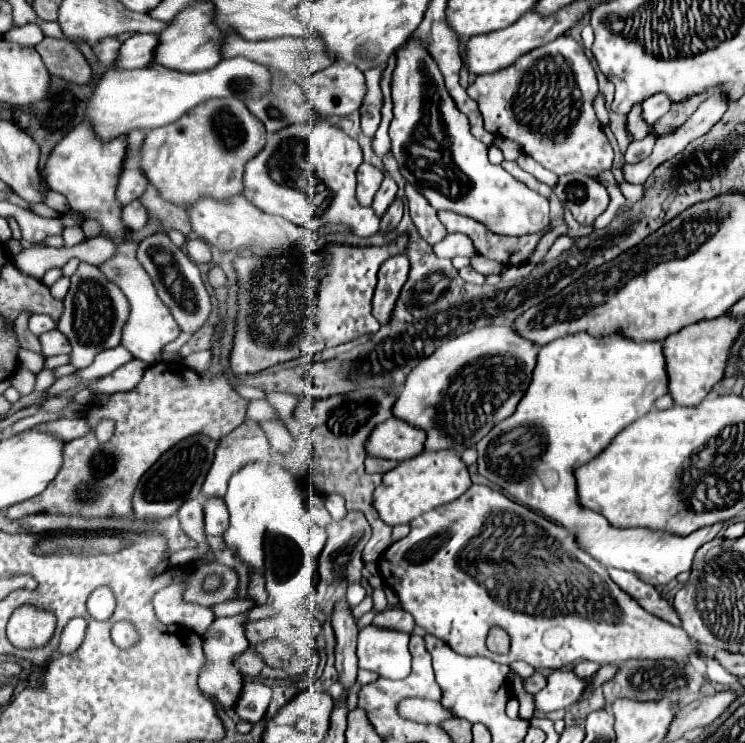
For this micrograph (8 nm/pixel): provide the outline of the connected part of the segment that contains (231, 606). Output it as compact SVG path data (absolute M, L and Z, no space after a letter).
M244 598L244 600L230 600L230 602L222 602L222 604L214 604L212 612L214 616L236 616L242 614L246 610L250 610L254 606L252 600Z

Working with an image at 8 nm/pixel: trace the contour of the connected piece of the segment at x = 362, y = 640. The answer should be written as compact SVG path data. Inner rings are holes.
M366 626L358 634L358 666L376 672L380 678L400 680L412 670L408 652L410 634Z

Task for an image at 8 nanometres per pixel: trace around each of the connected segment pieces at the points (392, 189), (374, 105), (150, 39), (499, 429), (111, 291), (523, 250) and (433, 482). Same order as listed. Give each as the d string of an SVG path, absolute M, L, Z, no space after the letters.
M386 176L380 190L376 192L376 198L374 198L374 204L372 204L372 208L378 216L382 216L386 212L386 208L392 204L392 200L396 198L396 192L398 192L398 184L390 176Z
M384 66L372 68L372 70L366 70L364 72L368 92L366 92L364 102L362 102L362 108L360 108L360 114L362 114L360 124L362 124L364 136L368 136L368 138L372 138L376 134L376 128L380 124L380 108L382 108L380 76L382 76L382 70L384 70Z
M134 34L128 40L122 42L118 56L114 60L116 70L132 70L132 68L144 68L152 62L152 54L156 48L158 36L154 34Z
M574 334L566 338L558 338L552 344L546 344L538 352L536 368L532 372L532 382L520 400L516 412L496 424L478 444L478 472L490 482L498 484L508 496L544 516L560 522L568 530L574 530L582 550L586 550L592 558L602 562L606 568L620 568L628 572L636 572L644 582L652 586L664 586L674 580L678 574L692 568L692 560L696 550L718 536L720 526L706 526L688 536L678 536L670 532L652 532L648 528L614 528L608 520L592 510L584 510L576 498L576 480L574 468L590 462L598 456L612 438L644 416L656 398L668 392L668 380L664 372L664 356L660 342L632 342L620 336L604 336L592 338L588 334Z
M80 264L72 274L72 286L64 298L64 314L58 322L58 330L70 340L72 354L70 364L86 368L94 362L94 356L102 350L116 348L122 338L122 326L128 318L128 302L120 288L106 280L100 268L92 264Z
M440 210L438 218L448 228L448 232L462 232L468 234L476 246L480 256L498 260L502 264L522 264L530 258L538 238L544 234L528 234L528 236L500 236L484 228L478 220L468 216L460 216L448 210Z
M422 452L400 462L396 468L382 476L382 484L374 490L374 508L380 514L380 520L384 520L388 526L408 524L416 516L456 500L464 490L470 488L470 484L468 468L456 452Z

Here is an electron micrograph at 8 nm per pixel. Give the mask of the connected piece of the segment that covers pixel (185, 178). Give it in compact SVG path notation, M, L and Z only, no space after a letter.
M228 98L228 100L206 100L186 112L180 120L160 126L146 132L146 140L140 152L140 168L144 170L150 184L158 188L158 192L180 206L190 206L202 194L214 198L228 198L242 192L242 174L244 166L250 158L254 158L266 144L266 128L256 116L252 116L242 100Z

